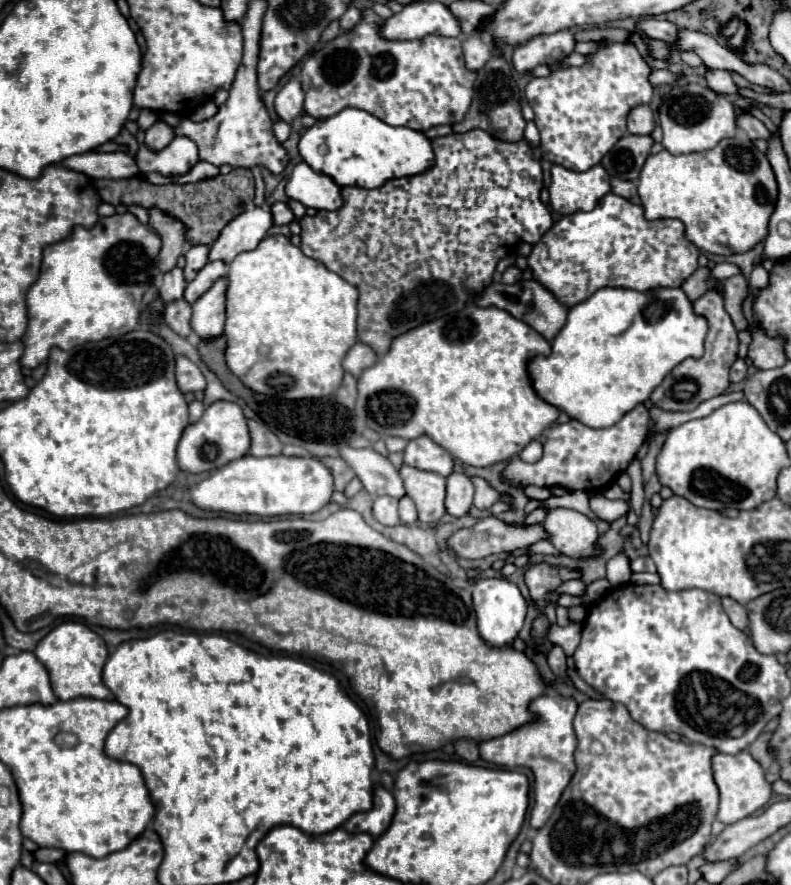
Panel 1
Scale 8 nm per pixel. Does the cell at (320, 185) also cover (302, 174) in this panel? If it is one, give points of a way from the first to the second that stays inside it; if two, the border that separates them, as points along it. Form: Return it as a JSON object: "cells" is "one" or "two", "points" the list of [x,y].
{"cells":"one","points":[[311,177]]}

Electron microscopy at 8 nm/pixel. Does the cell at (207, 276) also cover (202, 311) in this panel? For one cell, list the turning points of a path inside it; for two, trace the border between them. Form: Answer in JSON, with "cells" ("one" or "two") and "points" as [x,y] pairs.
{"cells":"two","points":[[192,305],[221,276],[226,275]]}

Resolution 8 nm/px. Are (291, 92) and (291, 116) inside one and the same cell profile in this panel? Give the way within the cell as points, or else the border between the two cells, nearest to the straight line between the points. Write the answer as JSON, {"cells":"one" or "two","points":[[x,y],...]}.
{"cells":"one","points":[[298,107]]}

